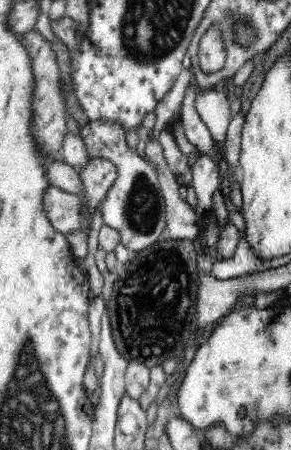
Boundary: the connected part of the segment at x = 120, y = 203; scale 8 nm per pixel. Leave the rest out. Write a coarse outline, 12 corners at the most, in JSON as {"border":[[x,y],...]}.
{"border":[[112,119],[80,127],[117,179],[100,209],[131,254],[164,237],[157,170]]}

